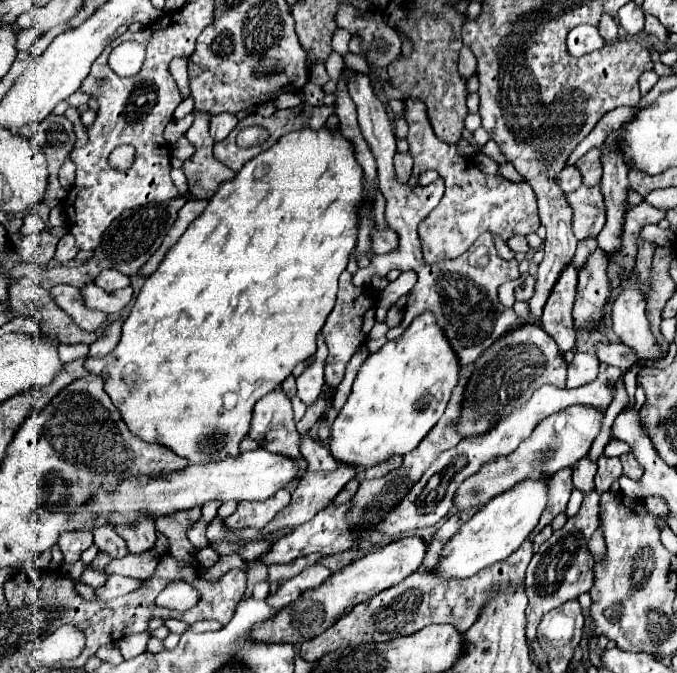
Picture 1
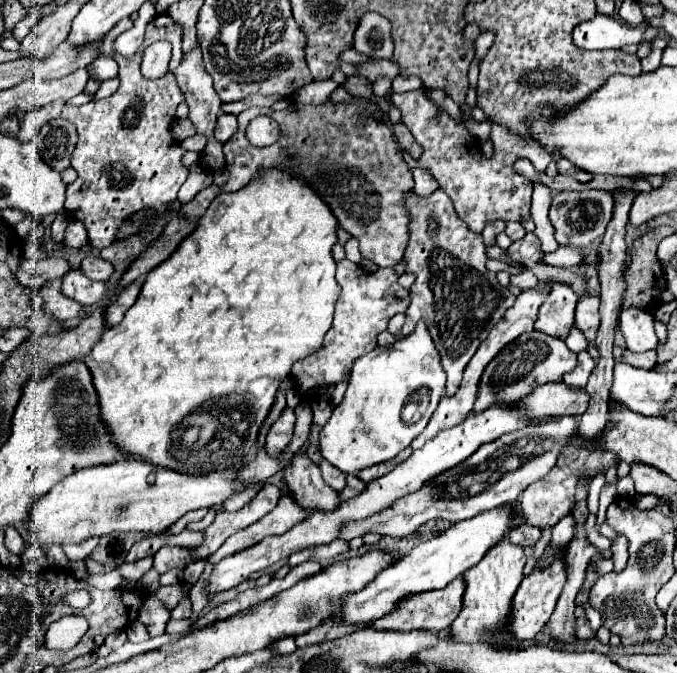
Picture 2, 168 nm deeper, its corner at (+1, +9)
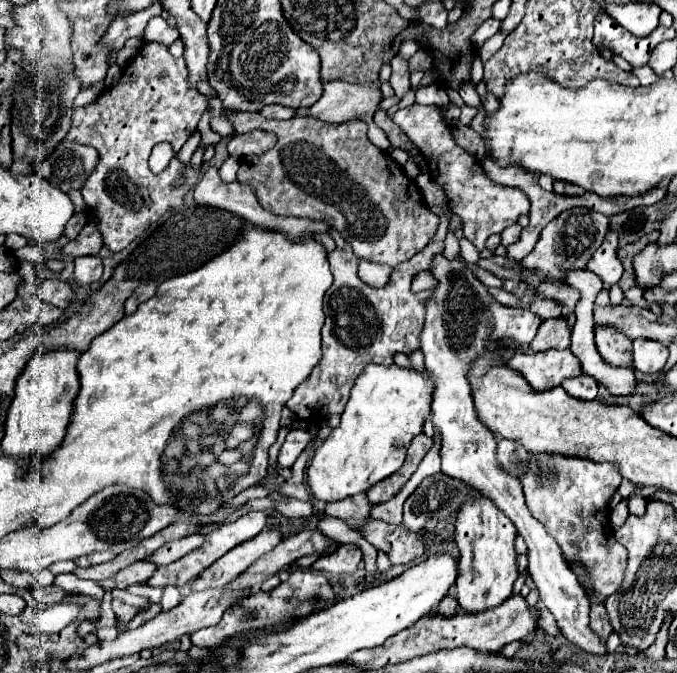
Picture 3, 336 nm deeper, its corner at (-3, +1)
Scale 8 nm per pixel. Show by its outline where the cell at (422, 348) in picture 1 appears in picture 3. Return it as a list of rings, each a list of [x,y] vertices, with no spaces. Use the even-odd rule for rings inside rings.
[[[369,364],[351,390],[351,398],[341,414],[341,424],[315,450],[311,466],[307,468],[307,486],[311,494],[321,502],[339,502],[359,492],[367,492],[377,482],[395,474],[405,460],[411,440],[423,432],[423,422],[431,418],[431,392],[429,372],[403,370],[397,364],[385,368]]]

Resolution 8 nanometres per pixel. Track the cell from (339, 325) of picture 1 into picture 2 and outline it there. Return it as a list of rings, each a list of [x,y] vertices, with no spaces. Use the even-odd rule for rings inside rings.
[[[349,260],[337,262],[337,282],[341,284],[341,294],[335,304],[333,324],[331,324],[329,332],[325,334],[325,342],[323,342],[321,350],[309,354],[303,360],[297,360],[291,370],[291,374],[299,380],[299,394],[313,394],[315,388],[321,384],[337,384],[347,374],[347,370],[355,362],[355,358],[363,356],[365,352],[371,352],[377,346],[377,334],[387,328],[389,318],[395,316],[397,312],[405,312],[405,308],[409,304],[409,290],[401,288],[397,284],[397,278],[399,276],[393,272],[393,268],[379,268],[377,272],[365,272],[359,264],[353,264]]]

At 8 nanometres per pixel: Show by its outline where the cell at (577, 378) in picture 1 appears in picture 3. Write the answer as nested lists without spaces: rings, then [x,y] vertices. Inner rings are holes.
[[[589,376],[569,378],[561,386],[569,396],[573,396],[577,400],[593,400],[597,396],[597,382]]]

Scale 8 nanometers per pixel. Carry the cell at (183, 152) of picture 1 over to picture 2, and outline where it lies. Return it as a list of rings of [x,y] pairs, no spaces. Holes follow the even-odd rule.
[[[195,134],[195,136],[185,138],[185,140],[181,142],[181,146],[183,146],[185,150],[191,150],[191,152],[201,152],[201,150],[205,148],[205,144],[207,144],[207,138],[201,136],[201,134]]]

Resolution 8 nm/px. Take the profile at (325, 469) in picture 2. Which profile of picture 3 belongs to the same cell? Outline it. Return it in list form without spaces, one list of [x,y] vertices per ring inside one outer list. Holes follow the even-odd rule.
[[[357,494],[353,498],[345,498],[345,502],[325,504],[325,514],[343,520],[351,530],[361,530],[363,524],[371,518],[371,504],[365,494]]]

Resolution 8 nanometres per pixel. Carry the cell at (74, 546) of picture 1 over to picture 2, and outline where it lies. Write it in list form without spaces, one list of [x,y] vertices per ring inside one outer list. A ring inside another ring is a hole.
[[[87,538],[79,544],[63,544],[63,552],[67,554],[69,560],[85,560],[95,546],[97,546],[97,538]]]

